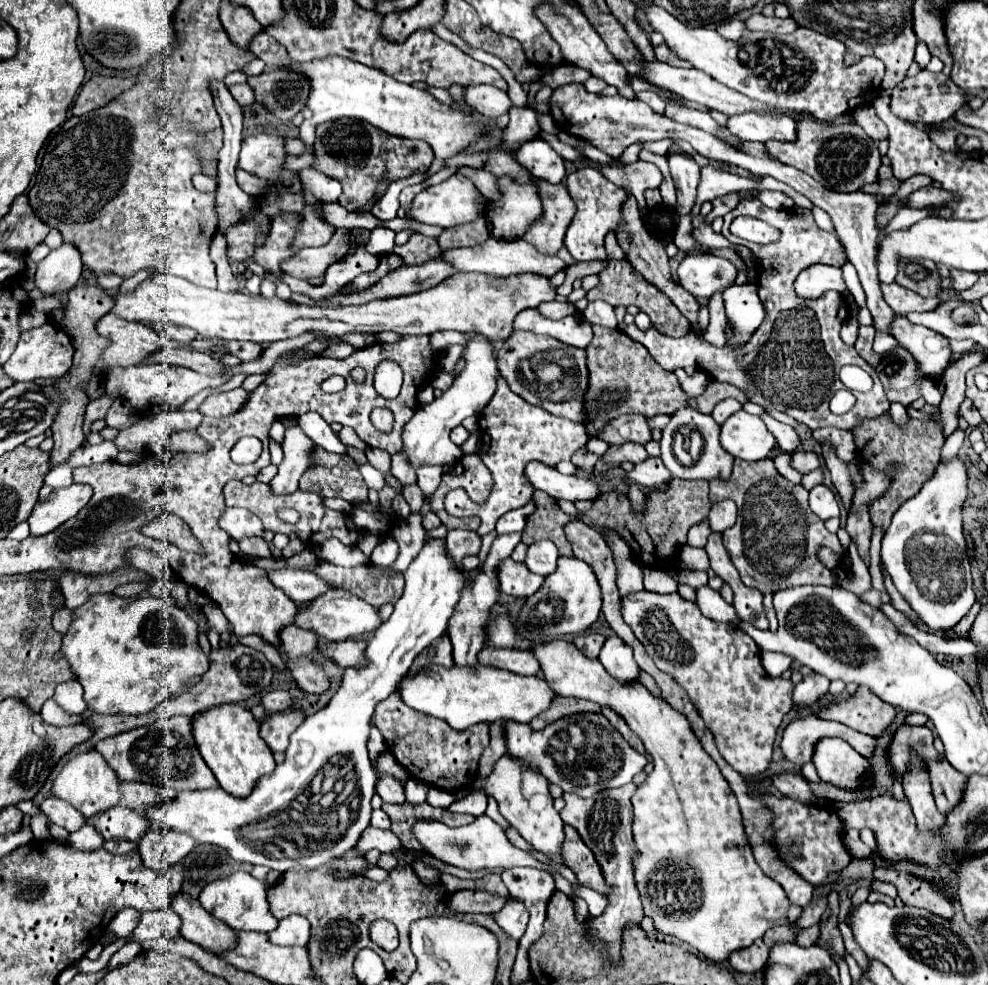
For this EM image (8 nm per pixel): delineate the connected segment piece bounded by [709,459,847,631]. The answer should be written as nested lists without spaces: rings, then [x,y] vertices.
[[[735,459],[733,475],[729,481],[711,481],[709,491],[711,503],[733,499],[739,507],[737,523],[723,531],[723,545],[729,551],[729,557],[735,569],[741,575],[741,581],[747,587],[763,591],[763,607],[769,619],[769,631],[778,629],[778,619],[773,609],[773,593],[797,587],[825,583],[833,585],[831,571],[819,563],[817,549],[821,545],[833,547],[839,557],[847,557],[847,551],[839,543],[839,537],[829,533],[807,505],[807,489],[803,485],[793,485],[785,481],[775,469],[773,459],[763,459],[759,467],[749,467],[747,461]]]

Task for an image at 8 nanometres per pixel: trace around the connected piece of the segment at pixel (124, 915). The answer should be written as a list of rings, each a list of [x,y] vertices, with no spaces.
[[[123,909],[109,923],[109,931],[113,931],[117,937],[127,937],[135,925],[137,925],[137,911],[135,909]]]

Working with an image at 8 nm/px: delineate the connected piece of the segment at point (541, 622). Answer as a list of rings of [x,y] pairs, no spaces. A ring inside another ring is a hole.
[[[559,557],[557,571],[547,575],[543,587],[537,593],[533,593],[523,605],[519,623],[529,637],[547,641],[569,633],[583,633],[597,621],[599,611],[601,611],[601,589],[591,565],[587,565],[577,557]],[[541,603],[551,605],[553,611],[539,611]]]

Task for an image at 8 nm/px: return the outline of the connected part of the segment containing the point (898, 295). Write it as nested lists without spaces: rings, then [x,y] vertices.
[[[881,283],[881,291],[889,307],[899,315],[907,315],[911,311],[933,311],[941,303],[941,299],[923,299],[915,291],[907,291],[897,283],[891,285]]]

